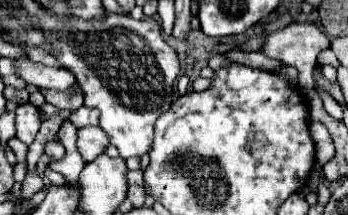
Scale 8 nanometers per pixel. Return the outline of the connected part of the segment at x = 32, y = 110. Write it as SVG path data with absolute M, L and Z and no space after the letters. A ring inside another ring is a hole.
M20 104L16 108L16 138L22 140L26 146L30 146L40 130L40 110L36 106Z

